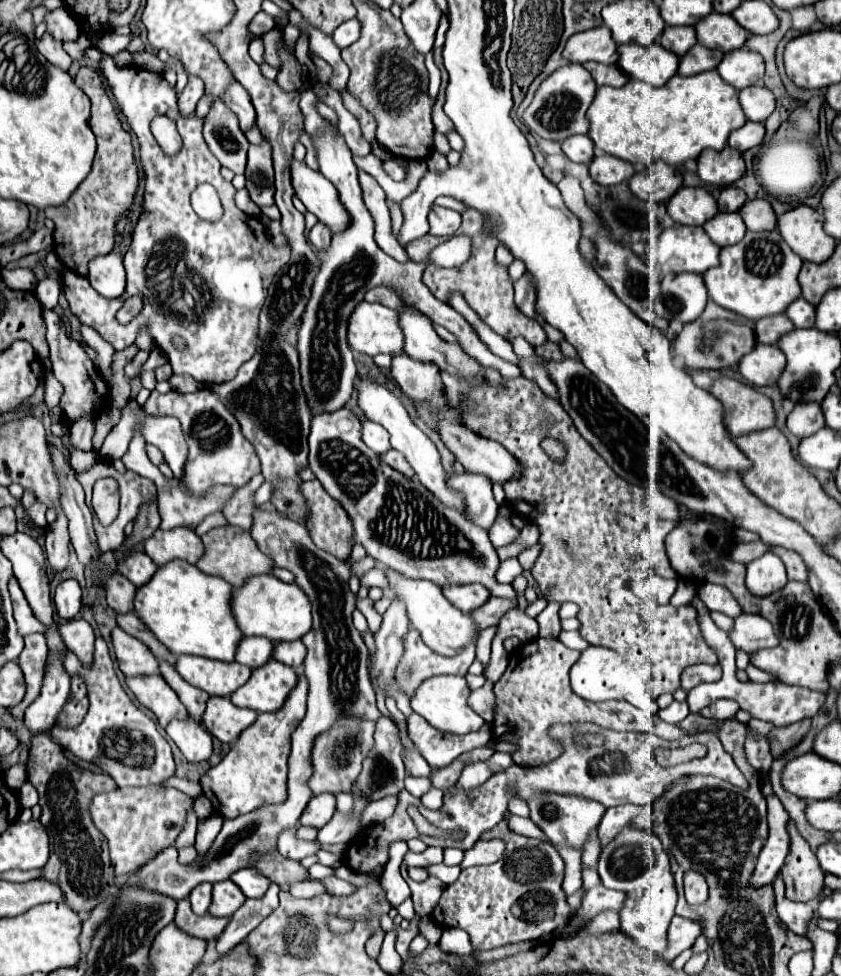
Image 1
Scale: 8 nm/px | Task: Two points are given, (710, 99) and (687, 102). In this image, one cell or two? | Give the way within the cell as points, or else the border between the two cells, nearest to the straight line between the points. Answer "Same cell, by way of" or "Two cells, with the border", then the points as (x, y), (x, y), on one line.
Same cell, by way of (706, 95)

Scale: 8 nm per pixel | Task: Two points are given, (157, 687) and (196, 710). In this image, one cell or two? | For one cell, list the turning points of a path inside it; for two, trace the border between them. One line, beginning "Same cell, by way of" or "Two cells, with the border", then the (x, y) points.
Two cells, with the border (160, 675), (171, 686), (174, 693), (177, 693), (183, 706), (188, 710), (188, 717)

